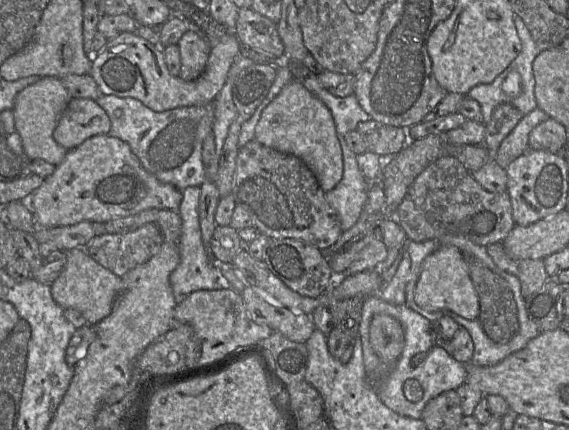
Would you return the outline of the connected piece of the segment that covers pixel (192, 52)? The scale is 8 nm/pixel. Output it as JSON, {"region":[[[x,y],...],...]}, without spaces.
{"region":[[[188,29],[178,44],[180,53],[179,78],[184,81],[196,80],[205,70],[210,45],[201,32]]]}

